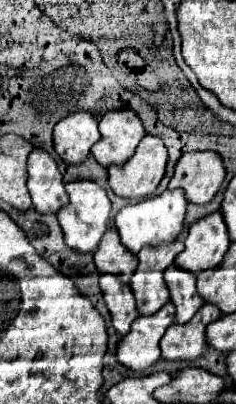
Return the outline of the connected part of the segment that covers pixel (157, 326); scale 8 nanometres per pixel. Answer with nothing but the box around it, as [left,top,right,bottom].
[118,303,176,371]

